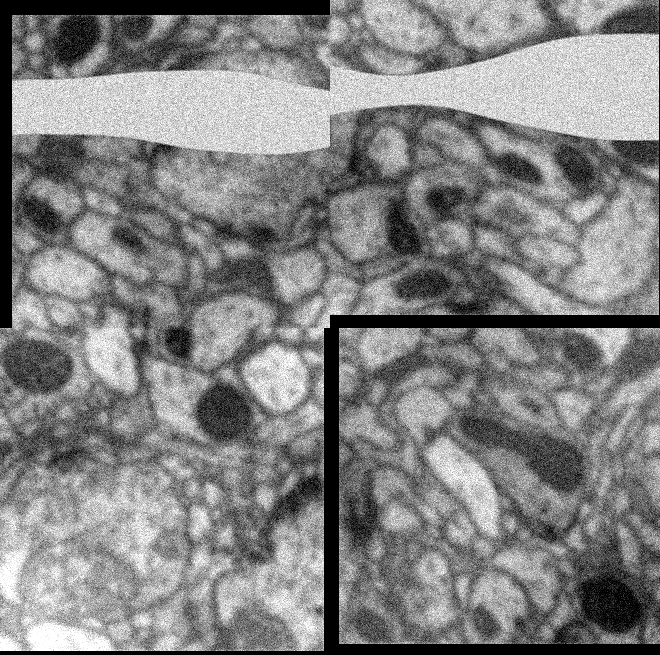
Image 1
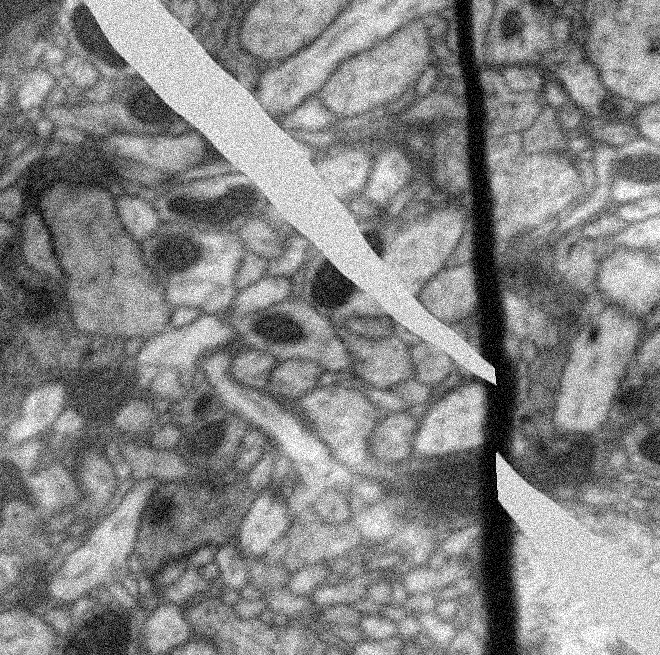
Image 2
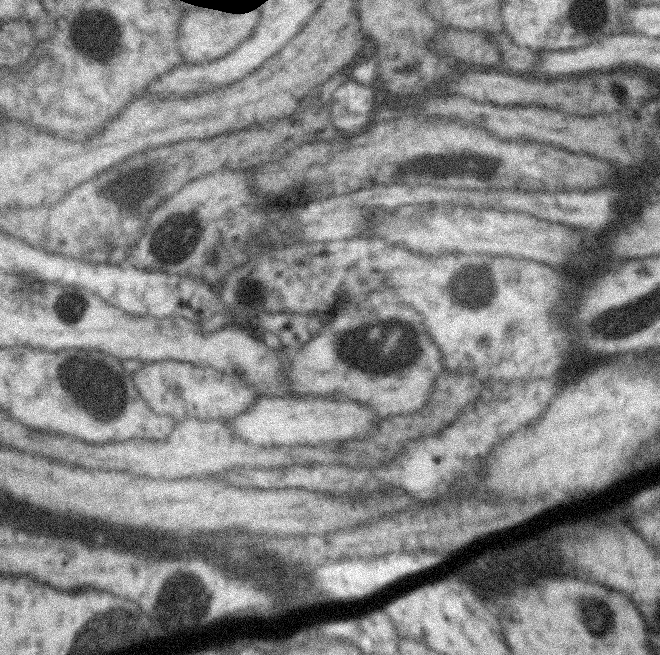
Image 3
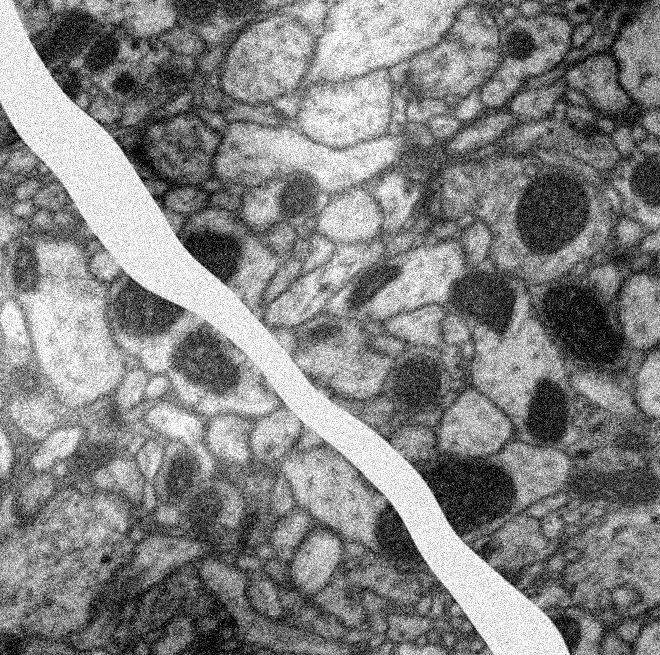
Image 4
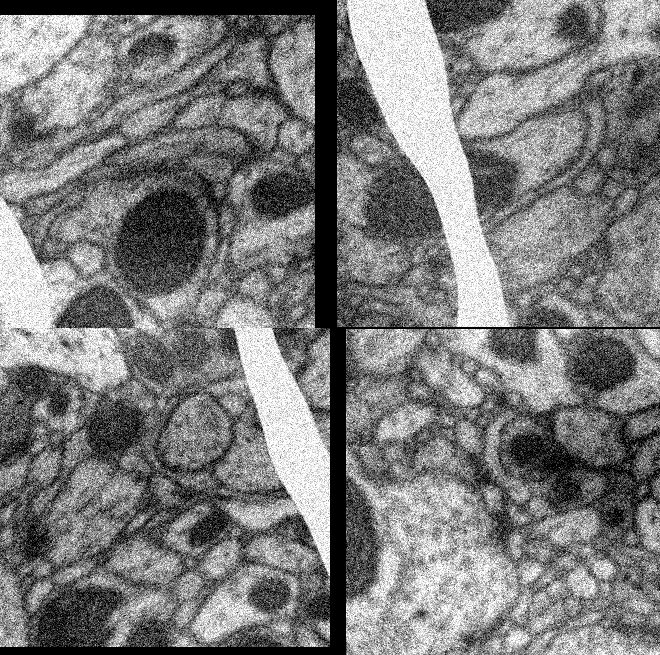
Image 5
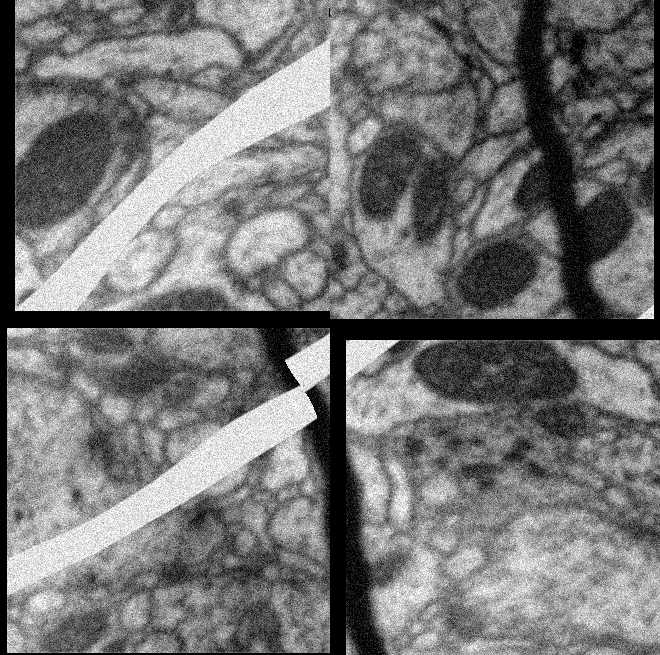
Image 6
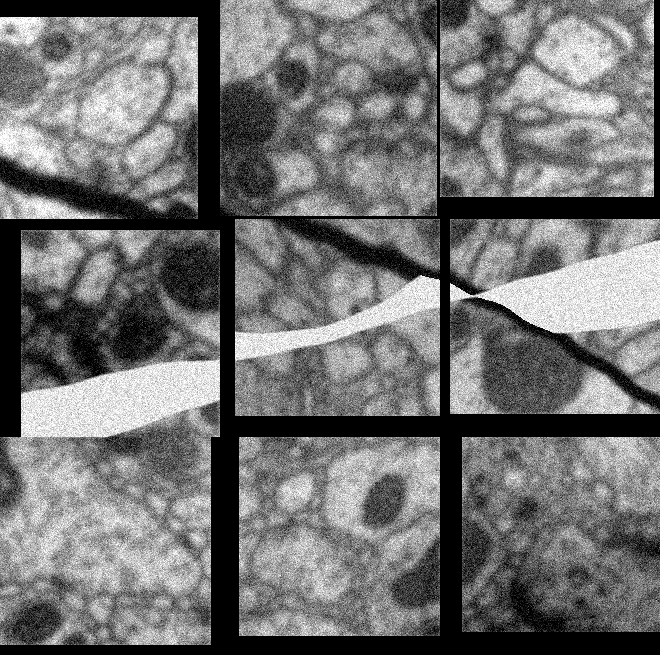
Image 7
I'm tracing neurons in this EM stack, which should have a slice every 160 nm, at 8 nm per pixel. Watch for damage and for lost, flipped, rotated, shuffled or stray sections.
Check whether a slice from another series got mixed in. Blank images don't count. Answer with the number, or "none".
3

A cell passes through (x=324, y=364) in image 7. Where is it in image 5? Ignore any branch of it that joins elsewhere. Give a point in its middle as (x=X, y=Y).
(x=649, y=422)

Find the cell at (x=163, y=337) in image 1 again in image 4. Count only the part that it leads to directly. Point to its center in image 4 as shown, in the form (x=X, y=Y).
(x=514, y=366)

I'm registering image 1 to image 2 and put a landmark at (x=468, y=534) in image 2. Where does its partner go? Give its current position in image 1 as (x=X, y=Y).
(x=245, y=471)

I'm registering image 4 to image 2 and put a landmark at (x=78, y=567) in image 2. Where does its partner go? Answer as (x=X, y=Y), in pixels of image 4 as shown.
(x=66, y=632)

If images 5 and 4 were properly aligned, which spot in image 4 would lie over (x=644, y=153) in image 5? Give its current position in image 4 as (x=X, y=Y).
(x=604, y=491)

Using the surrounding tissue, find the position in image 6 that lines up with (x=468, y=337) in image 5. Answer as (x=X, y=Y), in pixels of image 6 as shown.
(x=384, y=256)

